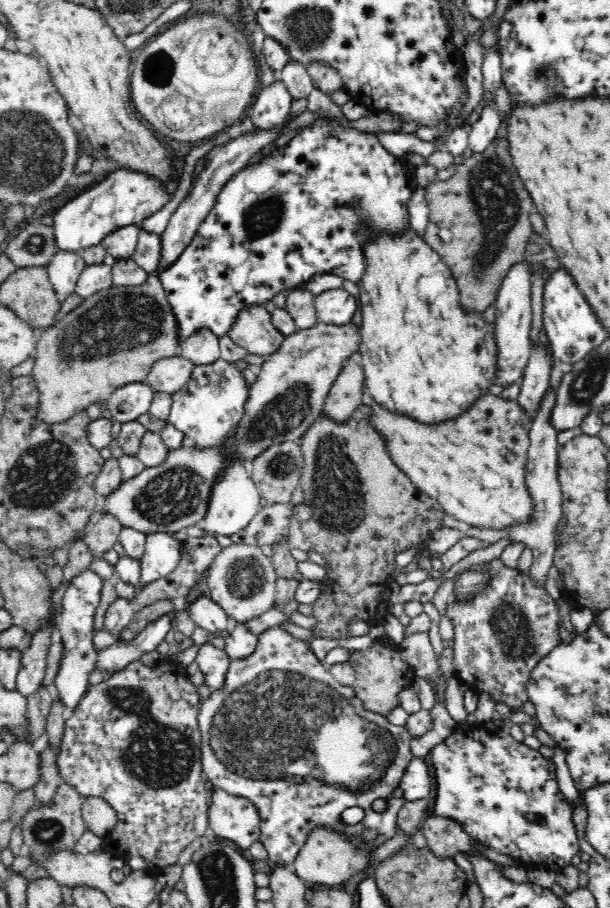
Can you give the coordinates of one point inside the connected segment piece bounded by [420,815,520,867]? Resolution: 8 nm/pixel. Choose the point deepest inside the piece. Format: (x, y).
(445, 838)

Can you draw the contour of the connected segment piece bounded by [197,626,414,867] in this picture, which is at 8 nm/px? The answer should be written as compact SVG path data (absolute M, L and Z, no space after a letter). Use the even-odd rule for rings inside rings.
M277 626L270 628L258 636L256 650L248 658L230 660L230 668L228 668L224 686L218 692L212 692L210 697L201 702L197 716L197 723L201 732L201 757L204 778L207 779L210 786L224 789L230 794L248 798L251 802L254 802L261 817L260 842L268 850L269 859L273 863L284 867L290 867L295 862L295 858L306 845L310 834L313 834L317 829L324 829L324 831L342 835L342 839L346 839L356 851L360 851L365 856L374 853L381 845L396 836L398 831L397 815L406 803L403 798L394 796L394 790L399 788L401 778L404 776L407 766L410 766L410 762L412 762L413 756L410 743L414 738L406 732L405 726L391 725L387 721L387 717L376 716L375 713L366 710L363 702L357 696L352 697L350 690L342 688L342 685L340 686L340 683L336 682L329 673L329 669L323 666L310 649L310 643L303 640L294 641L289 633L278 629ZM378 799L384 799L389 804L388 810L381 815L374 813L371 809L372 803ZM348 808L361 808L365 816L356 826L342 827L339 824L339 818ZM367 829L376 831L378 838L372 840L372 842L365 842L363 833Z

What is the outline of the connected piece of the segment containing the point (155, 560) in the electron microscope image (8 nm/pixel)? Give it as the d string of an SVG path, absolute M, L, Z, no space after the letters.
M168 532L146 535L137 591L164 578L178 564L180 556L181 542L172 539Z

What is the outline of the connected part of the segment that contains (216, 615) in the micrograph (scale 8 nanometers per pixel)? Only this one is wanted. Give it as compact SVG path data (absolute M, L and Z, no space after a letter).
M208 596L200 597L188 609L189 617L210 634L226 634L227 615Z

